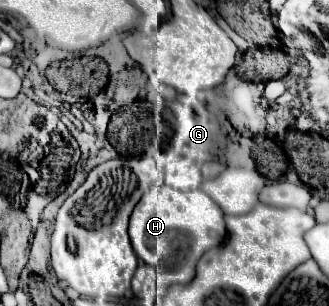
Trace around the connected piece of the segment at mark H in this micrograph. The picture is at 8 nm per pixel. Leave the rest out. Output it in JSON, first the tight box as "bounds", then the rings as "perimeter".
{"bounds":[128,184,226,286],"perimeter":[[[154,184],[136,204],[130,216],[128,234],[140,260],[152,264],[160,278],[172,276],[172,282],[162,282],[164,286],[170,286],[188,284],[196,276],[196,262],[204,252],[220,246],[226,236],[226,224],[222,210],[208,194],[204,194],[204,190],[180,192],[166,184]]]}

